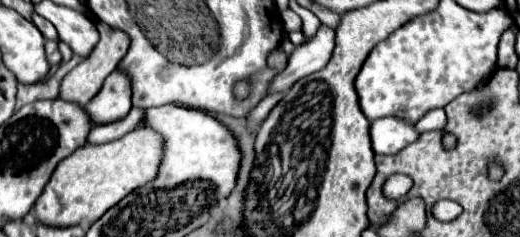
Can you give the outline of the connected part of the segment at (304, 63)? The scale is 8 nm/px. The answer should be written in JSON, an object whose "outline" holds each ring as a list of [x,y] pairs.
{"outline":[[[321,26],[309,42],[301,44],[291,52],[285,70],[281,70],[279,76],[273,78],[273,84],[269,84],[267,94],[285,92],[299,78],[321,70],[329,62],[333,46],[335,46],[335,32],[327,26]]]}

